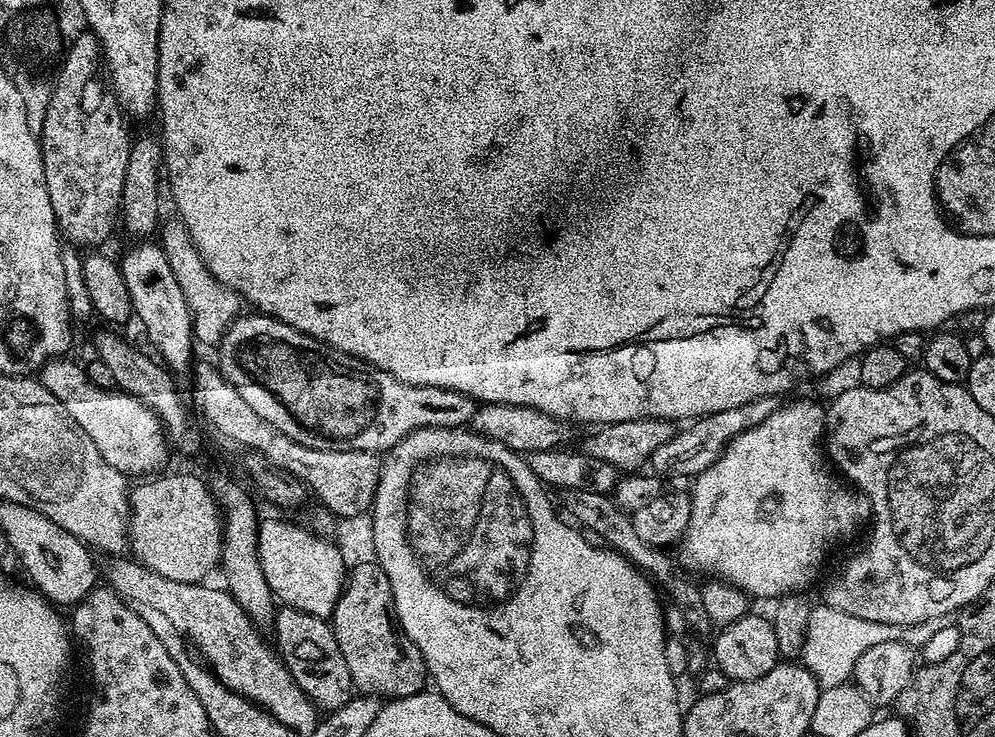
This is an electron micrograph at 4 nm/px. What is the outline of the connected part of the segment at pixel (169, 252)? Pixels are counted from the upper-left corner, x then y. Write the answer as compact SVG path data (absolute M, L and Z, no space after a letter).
M173 222L164 232L162 239L164 253L168 256L170 270L174 270L174 278L178 280L178 286L188 303L188 310L192 315L192 327L197 341L204 344L219 345L221 336L224 335L228 325L241 315L242 300L232 288L226 288L218 283L210 274L210 270L204 265L196 247L188 236L187 228Z

